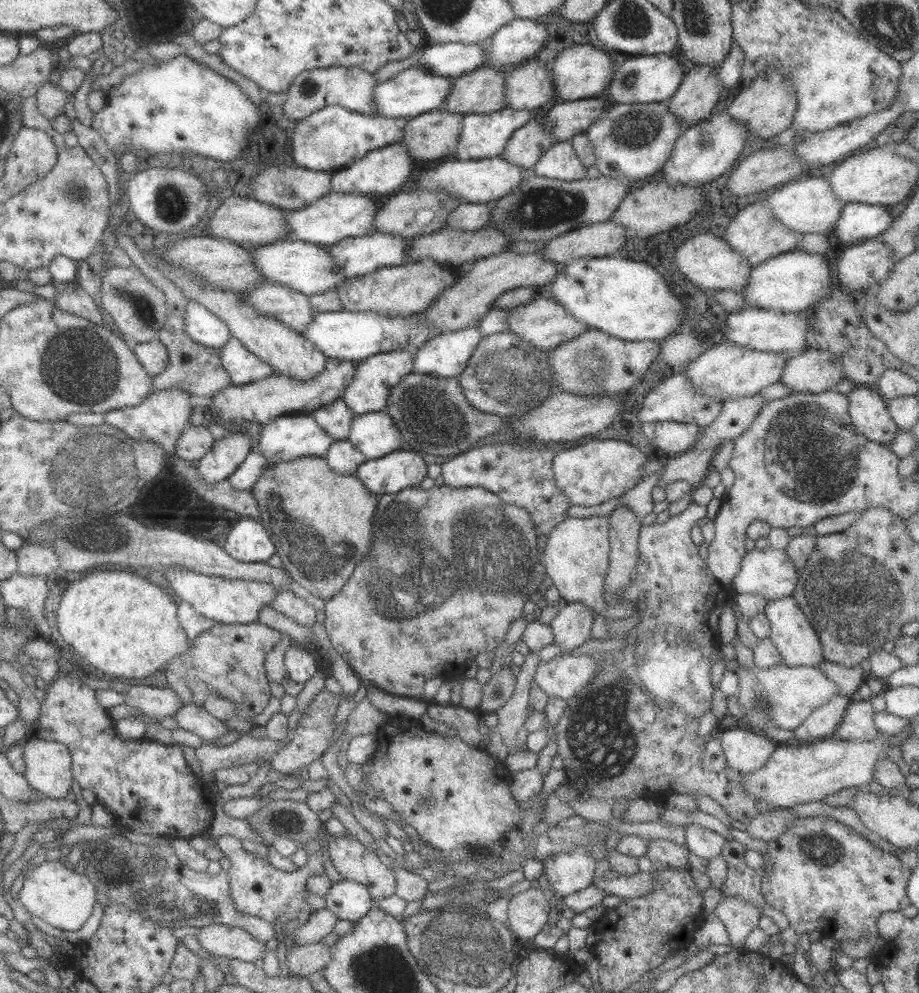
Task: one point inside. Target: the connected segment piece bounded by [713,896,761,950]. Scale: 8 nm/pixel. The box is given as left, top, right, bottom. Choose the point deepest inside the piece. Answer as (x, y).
(739, 917)

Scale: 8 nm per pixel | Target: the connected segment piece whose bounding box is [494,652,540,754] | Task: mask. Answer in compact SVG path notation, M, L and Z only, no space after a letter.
M530 652L525 657L525 662L520 666L521 670L516 676L516 685L511 696L498 708L494 714L498 718L499 724L494 729L499 733L508 754L513 753L515 737L519 729L523 727L523 722L527 718L528 703L530 702L528 690L532 684L531 679L535 675L535 669L539 664L539 654Z

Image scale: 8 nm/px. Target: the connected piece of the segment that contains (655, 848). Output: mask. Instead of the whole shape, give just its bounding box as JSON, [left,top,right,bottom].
[644,839,695,873]

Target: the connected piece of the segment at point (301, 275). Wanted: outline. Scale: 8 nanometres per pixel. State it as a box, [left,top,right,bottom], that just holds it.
[250,238,347,297]

